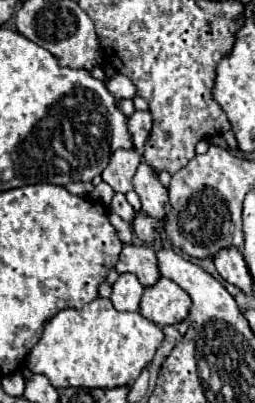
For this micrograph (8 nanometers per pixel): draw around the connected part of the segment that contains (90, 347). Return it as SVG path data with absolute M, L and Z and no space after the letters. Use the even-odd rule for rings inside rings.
M97 297L83 309L65 309L45 327L41 341L27 357L31 373L45 375L53 387L131 387L151 363L165 335L137 311L117 311L109 299Z

